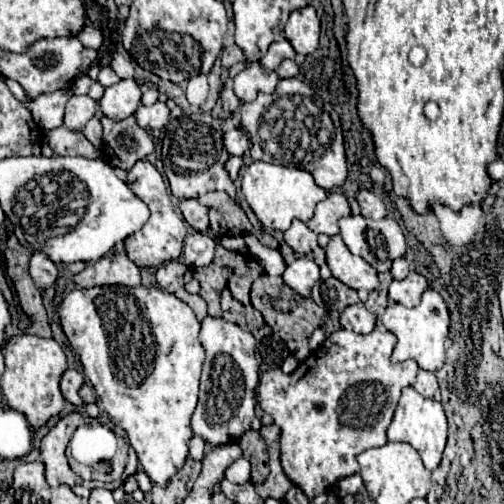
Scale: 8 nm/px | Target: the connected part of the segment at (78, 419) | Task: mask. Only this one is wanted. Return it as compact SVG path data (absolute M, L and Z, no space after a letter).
M72 412L64 418L60 418L60 422L42 438L42 460L46 464L46 480L52 488L58 488L62 484L74 488L78 482L78 476L72 472L72 468L68 466L68 458L66 458L66 446L70 436L74 434L74 428L78 428L82 424L82 420L90 420L88 416L82 416L80 412Z

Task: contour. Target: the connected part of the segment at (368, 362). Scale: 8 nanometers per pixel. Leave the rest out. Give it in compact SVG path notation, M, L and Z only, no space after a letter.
M380 322L370 334L356 334L342 328L332 332L316 352L298 364L294 372L284 374L282 368L274 368L262 374L256 388L258 404L274 418L274 424L280 426L280 462L284 474L308 496L308 500L322 492L330 492L338 480L356 474L356 456L360 452L388 442L386 430L398 406L400 390L404 386L412 386L418 374L418 364L414 360L392 364L390 354L396 342L396 336Z

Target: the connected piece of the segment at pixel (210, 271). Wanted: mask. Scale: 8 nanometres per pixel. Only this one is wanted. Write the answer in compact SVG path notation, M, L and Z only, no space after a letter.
M208 264L204 268L194 268L194 278L202 286L200 296L206 300L210 316L222 316L220 292L226 288L228 276L230 276L230 270L216 266L216 264Z

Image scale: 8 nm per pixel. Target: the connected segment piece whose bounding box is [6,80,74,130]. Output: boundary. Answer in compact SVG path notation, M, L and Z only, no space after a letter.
M6 80L6 84L8 84L10 92L32 112L34 122L44 130L52 130L52 128L60 126L62 116L64 116L64 104L74 94L70 88L64 88L58 92L50 92L50 94L30 98L30 96L26 96L26 90L18 82Z

